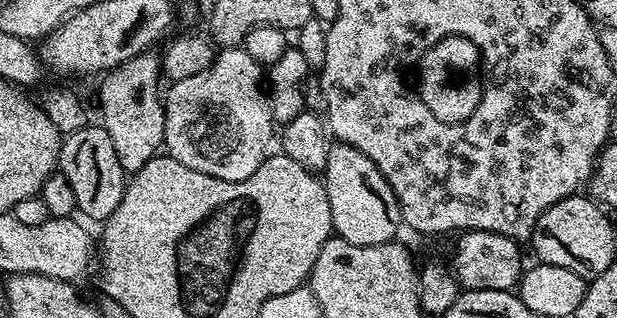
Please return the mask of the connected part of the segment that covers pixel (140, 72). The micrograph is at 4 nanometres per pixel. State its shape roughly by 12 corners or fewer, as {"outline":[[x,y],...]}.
{"outline":[[153,53],[101,75],[100,125],[127,175],[159,157],[166,108]]}

